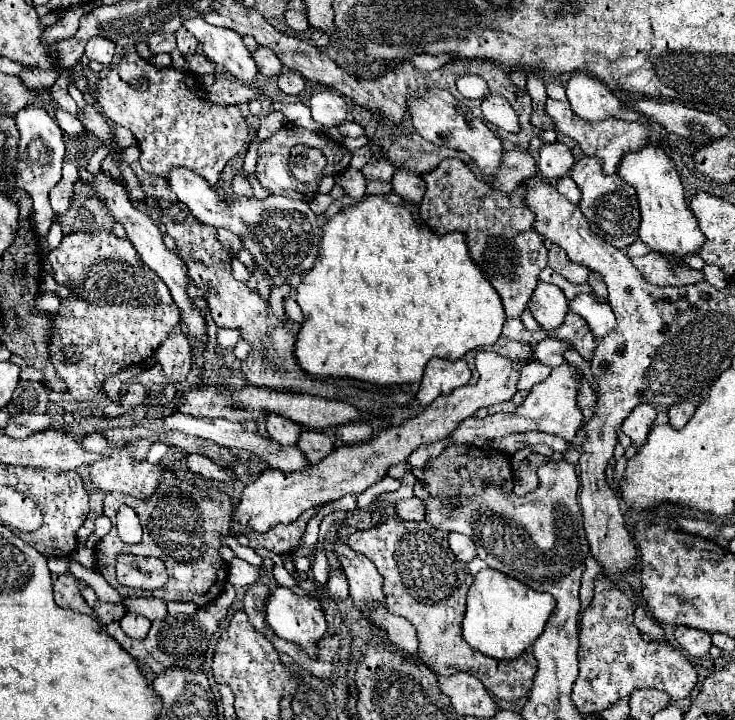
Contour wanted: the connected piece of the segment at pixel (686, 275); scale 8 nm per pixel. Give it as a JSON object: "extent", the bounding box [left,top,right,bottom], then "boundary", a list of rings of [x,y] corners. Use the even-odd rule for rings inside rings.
{"extent":[631,252,703,286],"boundary":[[[657,252],[631,258],[631,262],[643,274],[643,278],[655,286],[687,286],[703,280],[703,274],[699,270],[693,270],[691,266],[683,264],[669,264],[663,256],[659,258]]]}

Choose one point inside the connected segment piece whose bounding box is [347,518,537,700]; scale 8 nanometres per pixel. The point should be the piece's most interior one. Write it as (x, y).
(425, 583)

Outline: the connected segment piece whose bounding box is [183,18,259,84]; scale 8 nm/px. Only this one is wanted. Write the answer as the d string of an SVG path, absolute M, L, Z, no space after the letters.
M193 18L183 22L183 26L199 40L203 46L203 54L217 64L219 68L225 68L233 78L255 84L257 82L257 66L251 58L251 52L245 48L241 34L235 34L227 28L217 28L207 24L203 18Z

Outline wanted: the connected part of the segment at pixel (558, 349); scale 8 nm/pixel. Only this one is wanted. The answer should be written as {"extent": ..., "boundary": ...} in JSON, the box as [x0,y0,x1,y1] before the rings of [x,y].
{"extent":[533,338,569,368],"boundary":[[[545,338],[545,340],[541,340],[533,346],[535,358],[539,362],[551,366],[551,368],[561,366],[565,362],[565,358],[563,358],[565,350],[569,350],[569,346],[563,340],[557,340],[557,338]]]}

